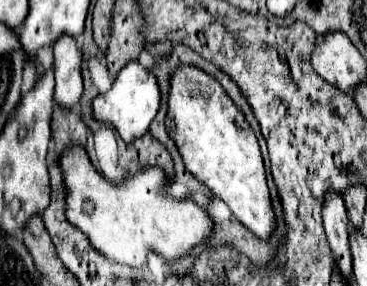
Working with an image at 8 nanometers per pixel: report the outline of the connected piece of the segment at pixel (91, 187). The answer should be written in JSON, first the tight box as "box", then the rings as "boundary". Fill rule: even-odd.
{"box":[61,148,213,268],"boundary":[[[69,148],[63,152],[61,168],[69,190],[67,220],[79,226],[103,256],[119,264],[143,268],[147,264],[147,250],[155,250],[167,262],[175,262],[179,256],[189,254],[189,250],[203,242],[213,230],[211,218],[195,200],[177,200],[159,194],[159,188],[167,184],[159,168],[141,170],[129,176],[121,186],[111,186],[87,160],[83,148]]]}

